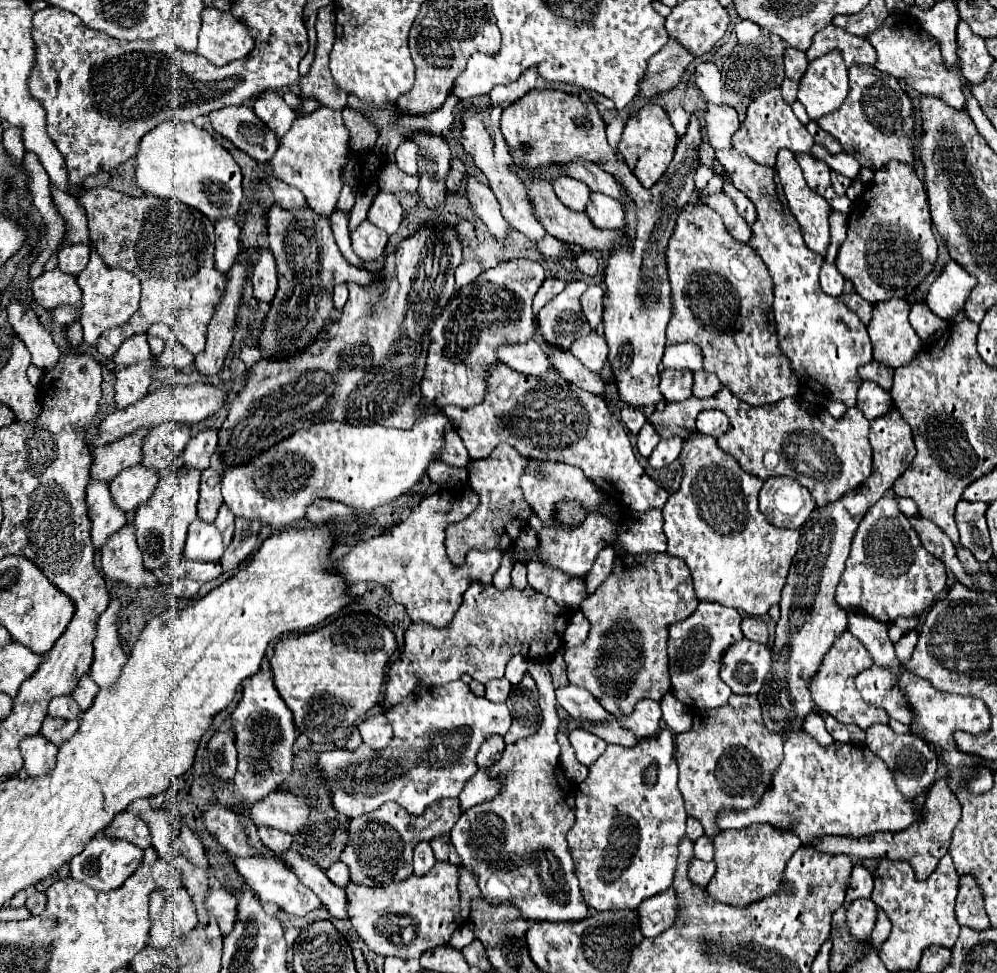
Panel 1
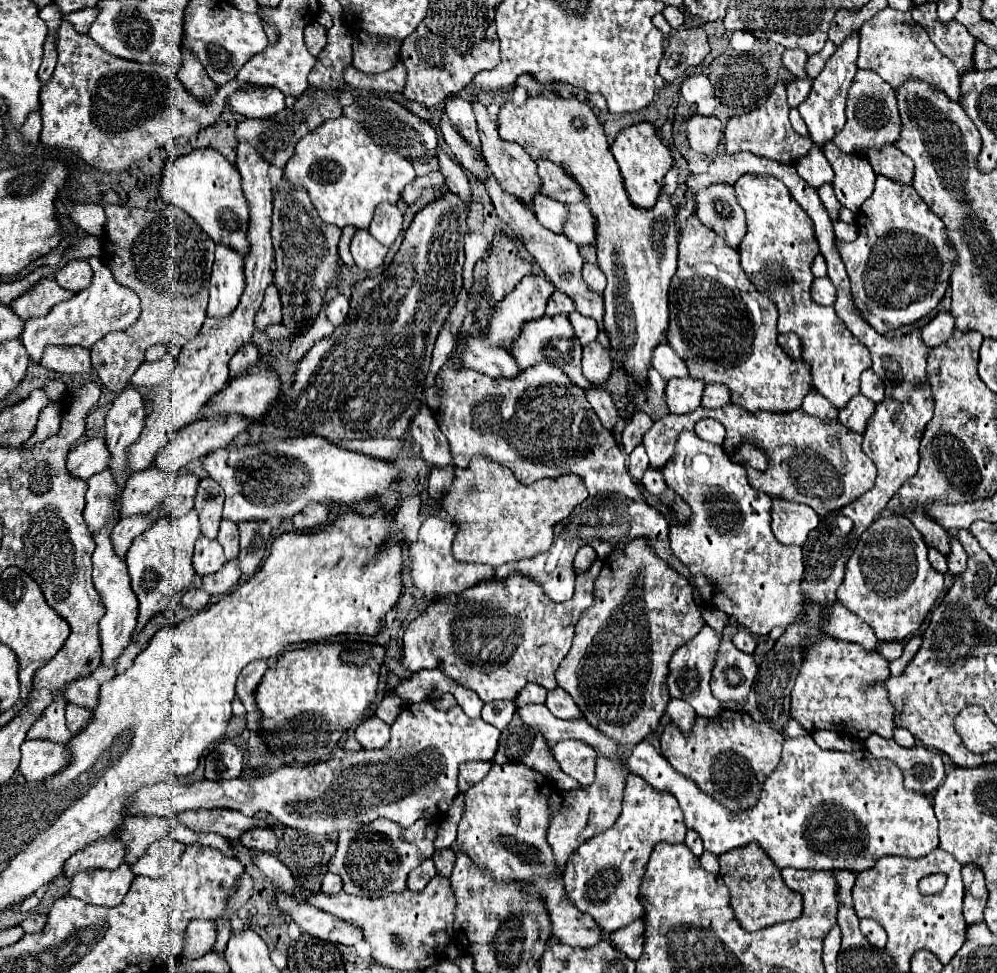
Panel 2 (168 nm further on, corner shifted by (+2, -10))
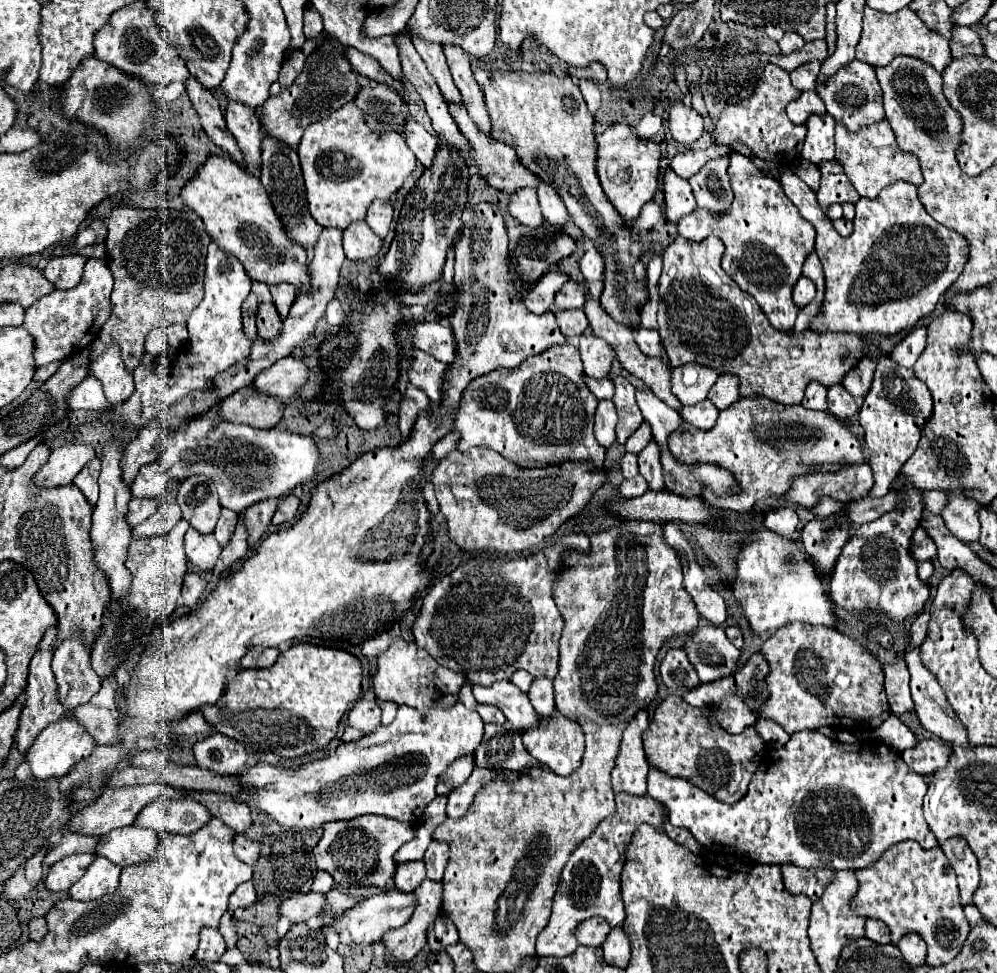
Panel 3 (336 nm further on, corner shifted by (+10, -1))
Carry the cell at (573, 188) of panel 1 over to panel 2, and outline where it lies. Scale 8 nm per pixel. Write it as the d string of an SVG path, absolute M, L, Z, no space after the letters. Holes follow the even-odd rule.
M536 195L534 197L534 211L538 221L554 231L554 233L562 233L564 227L564 217L568 217L568 205L560 203L560 201L552 201L552 197L542 197Z

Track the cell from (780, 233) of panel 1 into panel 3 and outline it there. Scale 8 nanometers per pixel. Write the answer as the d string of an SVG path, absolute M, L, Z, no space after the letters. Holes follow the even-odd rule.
M732 154L728 175L734 192L730 208L720 214L696 208L678 222L678 234L692 242L702 242L710 234L716 234L726 246L722 256L724 272L762 306L774 328L790 330L800 312L790 298L792 286L796 284L796 276L802 274L806 256L814 250L816 232L786 198L780 182L758 170L746 156Z

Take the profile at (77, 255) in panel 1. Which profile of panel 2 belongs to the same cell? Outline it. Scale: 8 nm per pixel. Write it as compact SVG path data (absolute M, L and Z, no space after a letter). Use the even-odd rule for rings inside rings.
M74 259L68 265L64 265L58 273L56 273L56 281L70 291L82 291L92 283L92 269L88 265L88 261L80 261Z

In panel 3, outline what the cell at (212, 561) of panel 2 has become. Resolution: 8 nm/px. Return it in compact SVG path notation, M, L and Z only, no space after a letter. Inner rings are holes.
M194 528L186 532L186 556L196 568L212 570L220 552L222 552L222 546L216 542L212 534L204 536Z

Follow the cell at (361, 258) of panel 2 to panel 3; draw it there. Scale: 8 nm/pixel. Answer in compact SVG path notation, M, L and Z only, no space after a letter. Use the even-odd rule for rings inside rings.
M364 220L352 222L344 230L344 252L348 260L370 260L378 256L380 248L382 248L382 238L376 236Z

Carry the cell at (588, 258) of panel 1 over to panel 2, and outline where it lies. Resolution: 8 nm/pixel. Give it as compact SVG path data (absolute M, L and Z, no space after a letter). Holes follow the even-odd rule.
M584 263L584 267L582 267L582 279L596 293L602 293L604 287L606 287L606 277L604 277L604 273L602 273L602 269L598 265Z

